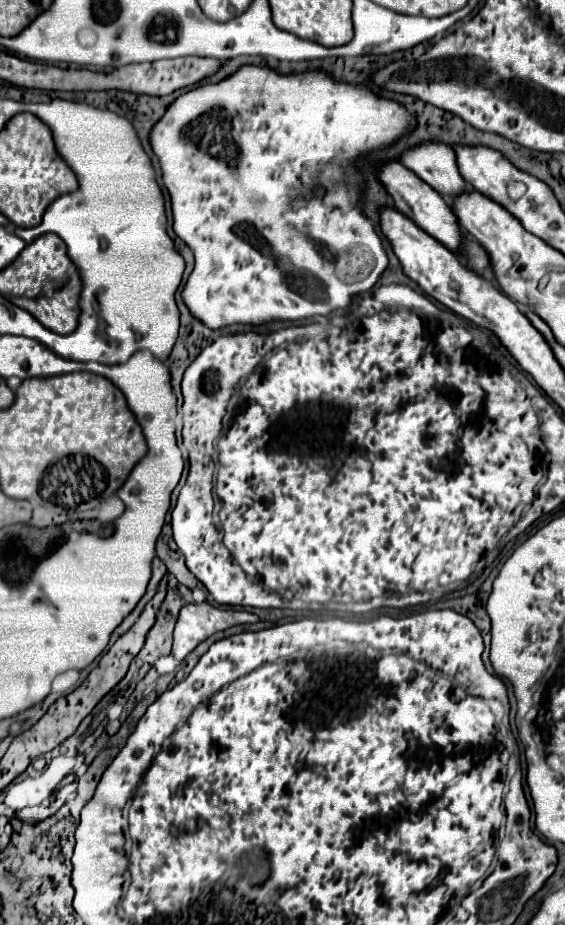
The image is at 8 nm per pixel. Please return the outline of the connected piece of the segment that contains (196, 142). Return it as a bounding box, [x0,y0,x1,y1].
[150,66,414,328]

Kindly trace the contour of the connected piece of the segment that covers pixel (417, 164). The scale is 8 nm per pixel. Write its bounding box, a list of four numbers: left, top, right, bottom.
[400,142,470,204]

